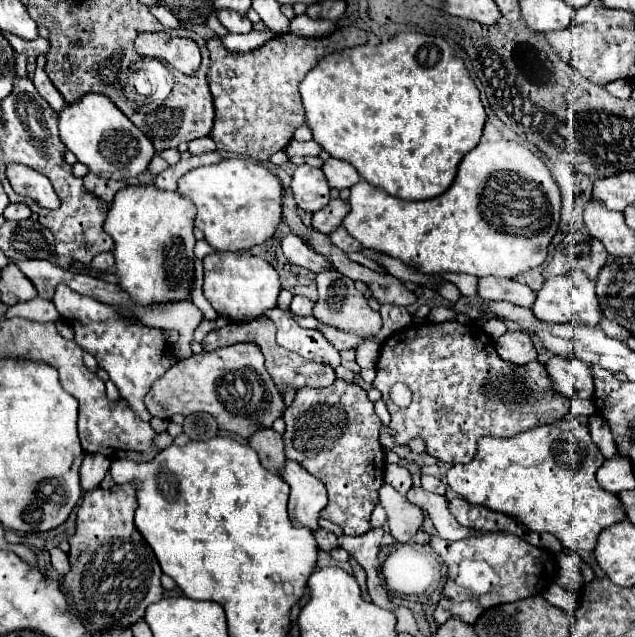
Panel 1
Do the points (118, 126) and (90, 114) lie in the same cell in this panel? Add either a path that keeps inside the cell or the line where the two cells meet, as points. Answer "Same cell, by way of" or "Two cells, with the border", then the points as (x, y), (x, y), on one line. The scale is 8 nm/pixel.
Same cell, by way of (105, 115)

